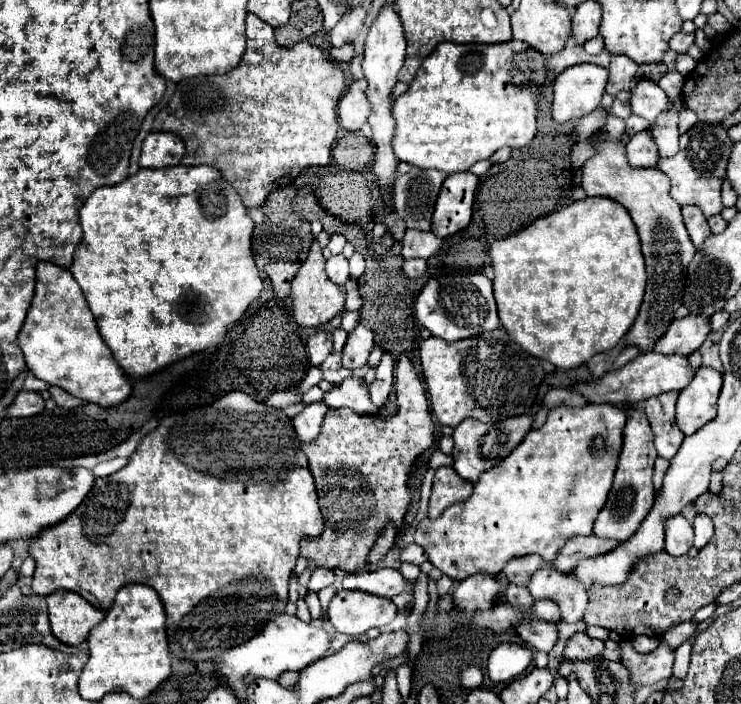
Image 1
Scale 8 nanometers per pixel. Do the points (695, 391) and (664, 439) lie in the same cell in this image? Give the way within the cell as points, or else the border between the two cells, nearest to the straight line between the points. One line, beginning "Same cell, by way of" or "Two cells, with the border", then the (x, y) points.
Two cells, with the border (679, 393), (676, 402), (675, 421), (677, 422), (677, 427), (679, 427), (679, 429), (683, 432), (683, 435), (686, 436)

